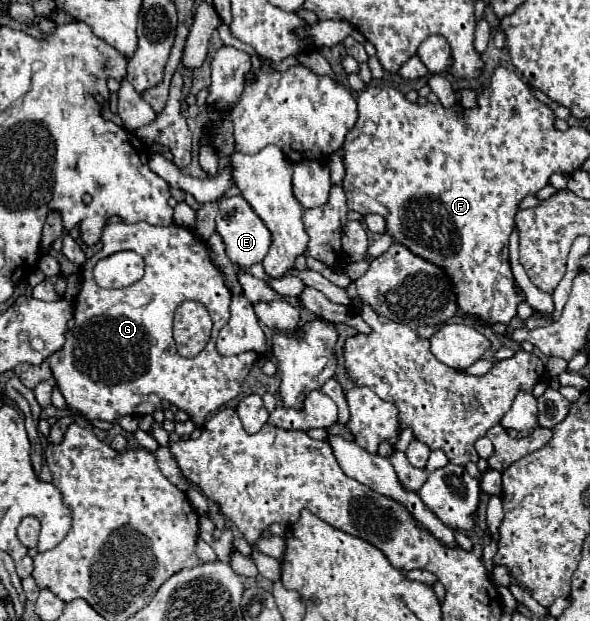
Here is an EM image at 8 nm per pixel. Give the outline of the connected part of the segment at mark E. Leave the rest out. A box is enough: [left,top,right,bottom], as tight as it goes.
[216,196,270,266]

